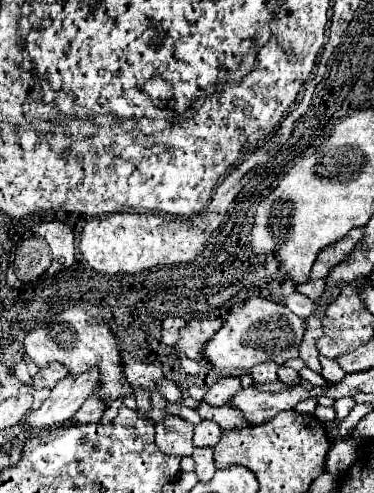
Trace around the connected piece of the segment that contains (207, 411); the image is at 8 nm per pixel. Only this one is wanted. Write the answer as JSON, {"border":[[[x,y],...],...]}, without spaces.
{"border":[[[201,402],[201,406],[195,410],[199,412],[202,419],[215,420],[223,430],[241,430],[241,428],[249,426],[249,420],[245,420],[245,416],[241,416],[229,404],[221,406],[221,408],[213,408],[213,406]]]}

